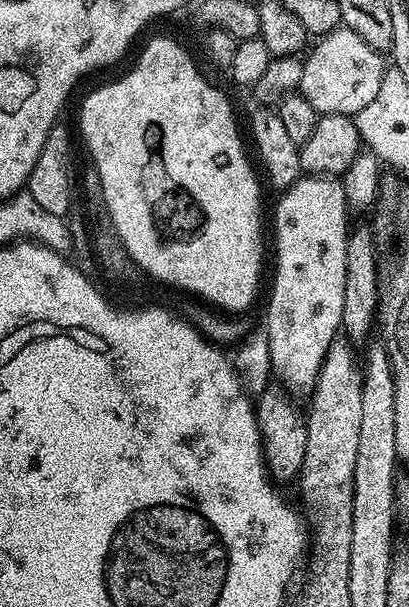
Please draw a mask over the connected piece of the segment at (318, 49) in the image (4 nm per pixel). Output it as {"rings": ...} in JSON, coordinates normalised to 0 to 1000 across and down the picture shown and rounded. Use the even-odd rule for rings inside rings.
{"rings":[[[834,41],[819,44],[814,51],[797,53],[770,71],[778,72],[770,77],[765,72],[756,79],[738,105],[729,150],[748,161],[753,173],[763,173],[763,180],[778,183],[780,191],[851,189],[863,193],[873,183],[890,180],[890,173],[900,173],[900,166],[910,166],[910,160],[919,160],[919,153],[929,153],[934,130],[949,115],[946,105],[934,105],[936,86],[914,84],[910,74],[900,74],[900,68],[890,68],[890,61],[880,61],[880,54]]]}

